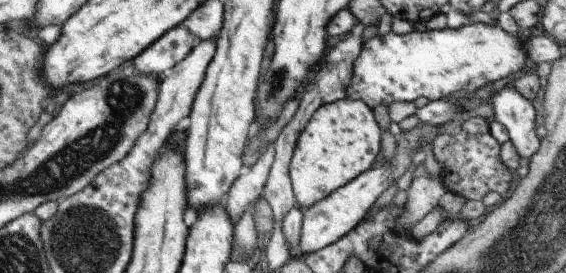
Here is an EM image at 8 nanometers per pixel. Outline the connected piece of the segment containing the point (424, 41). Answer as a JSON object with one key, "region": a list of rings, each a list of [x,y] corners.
{"region":[[[470,24],[459,28],[446,27],[441,30],[428,30],[422,33],[410,32],[405,35],[396,35],[390,31],[383,36],[375,36],[364,47],[362,57],[358,57],[352,83],[347,95],[352,99],[364,99],[370,107],[390,105],[394,102],[412,102],[418,97],[429,100],[447,98],[452,93],[466,91],[474,93],[489,84],[498,86],[512,77],[518,77],[532,69],[527,52],[527,40],[522,41],[517,35],[512,35],[497,24],[485,25]]]}

